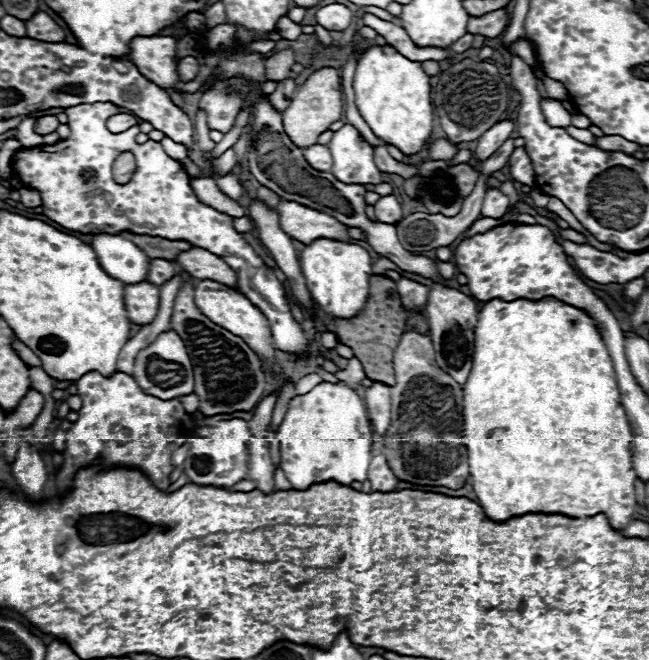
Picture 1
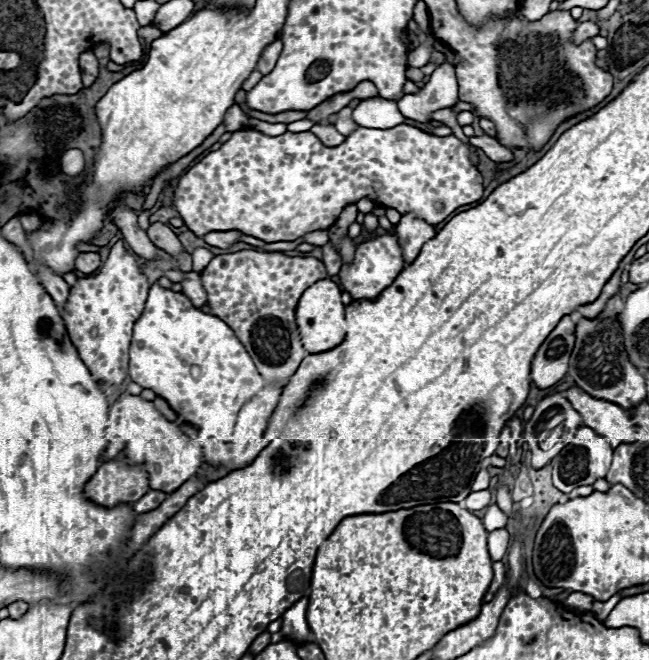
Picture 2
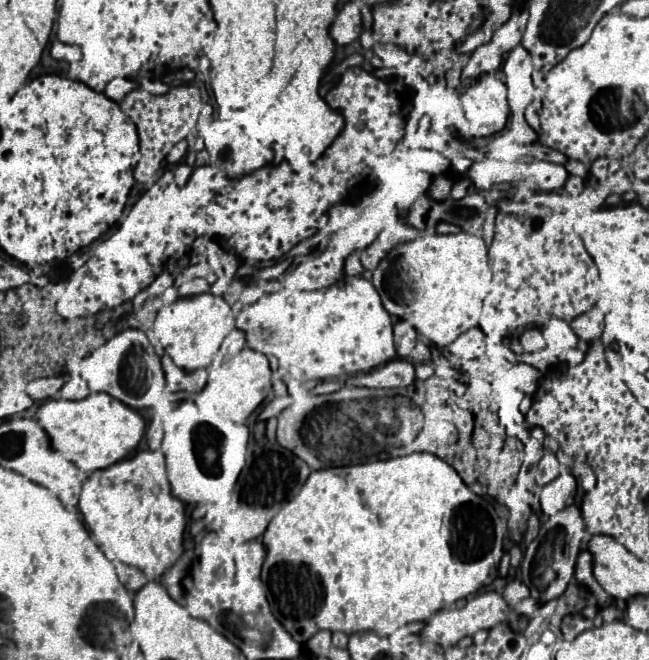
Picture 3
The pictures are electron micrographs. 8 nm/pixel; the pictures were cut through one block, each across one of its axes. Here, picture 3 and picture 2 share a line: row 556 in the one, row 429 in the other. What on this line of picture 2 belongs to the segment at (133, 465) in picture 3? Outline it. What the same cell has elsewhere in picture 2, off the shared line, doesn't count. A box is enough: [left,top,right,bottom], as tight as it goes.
[116,396,202,494]

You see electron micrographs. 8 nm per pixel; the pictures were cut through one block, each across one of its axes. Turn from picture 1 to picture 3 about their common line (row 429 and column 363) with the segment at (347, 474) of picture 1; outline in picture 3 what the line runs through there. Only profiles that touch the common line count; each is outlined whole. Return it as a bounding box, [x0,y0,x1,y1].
[236,262,396,382]

